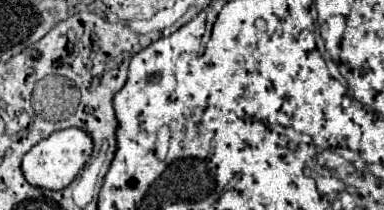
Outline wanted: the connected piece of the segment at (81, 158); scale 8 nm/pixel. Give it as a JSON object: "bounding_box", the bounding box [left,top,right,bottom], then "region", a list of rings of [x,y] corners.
{"bounding_box":[23,128,93,190],"region":[[[65,128],[53,132],[49,138],[41,140],[35,144],[23,158],[23,174],[29,184],[39,186],[39,188],[49,188],[49,190],[61,190],[67,184],[75,180],[79,170],[85,166],[93,150],[93,140],[91,134],[87,134],[81,128]]]}

